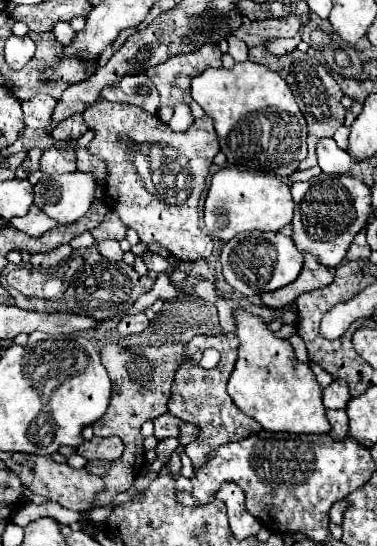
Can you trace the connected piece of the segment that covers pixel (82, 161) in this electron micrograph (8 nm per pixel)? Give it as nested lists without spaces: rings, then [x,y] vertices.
[[[77,148],[77,170],[93,172],[101,186],[105,186],[105,180],[107,180],[107,168],[105,166],[107,164],[101,158],[89,154],[85,148]]]

